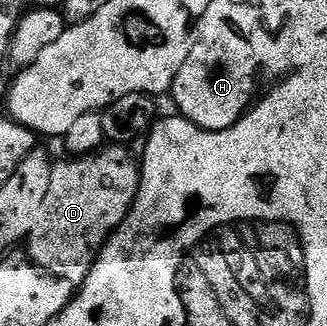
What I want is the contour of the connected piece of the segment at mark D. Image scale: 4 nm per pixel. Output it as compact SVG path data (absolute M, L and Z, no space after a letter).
M106 144L84 156L66 156L66 161L59 159L52 162L50 183L47 195L43 195L43 205L31 227L27 238L29 245L28 260L42 273L68 281L70 285L80 286L87 279L91 267L96 263L101 248L110 235L117 232L123 219L129 214L133 200L137 198L137 189L141 185L141 170L138 158L128 153L124 144Z

